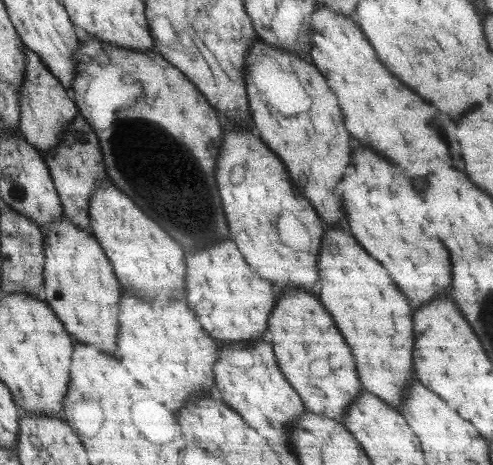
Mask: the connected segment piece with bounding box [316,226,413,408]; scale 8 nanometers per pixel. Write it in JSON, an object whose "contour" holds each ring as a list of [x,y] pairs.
{"contour":[[[337,226],[325,229],[317,260],[316,297],[331,314],[355,358],[362,390],[397,408],[404,399],[405,386],[409,386],[413,378],[411,308],[393,280],[389,280],[389,274],[371,260],[349,234]]]}

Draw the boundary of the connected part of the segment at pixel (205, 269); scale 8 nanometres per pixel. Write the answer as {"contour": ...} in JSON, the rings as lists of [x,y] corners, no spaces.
{"contour":[[[218,238],[209,248],[184,258],[187,276],[183,299],[188,302],[201,328],[218,346],[251,342],[267,335],[267,320],[276,302],[271,283],[253,274],[232,240]]]}

